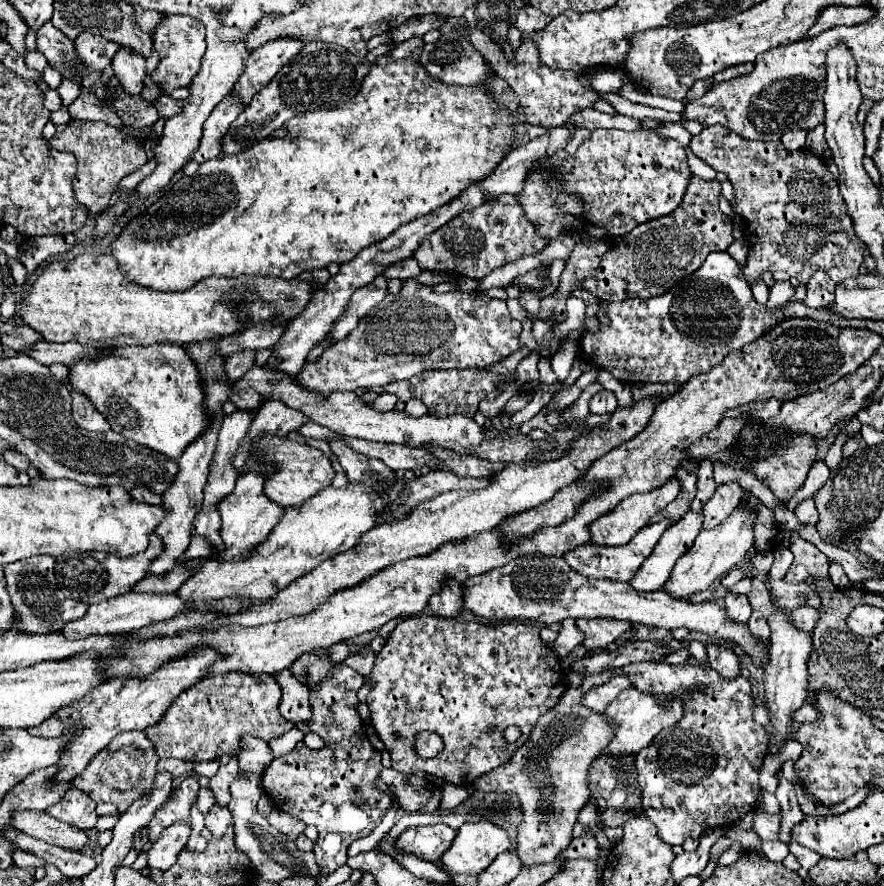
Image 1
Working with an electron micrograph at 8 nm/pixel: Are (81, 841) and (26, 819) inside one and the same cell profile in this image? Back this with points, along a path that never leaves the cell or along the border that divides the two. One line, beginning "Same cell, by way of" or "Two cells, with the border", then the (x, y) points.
Same cell, by way of (55, 835)

